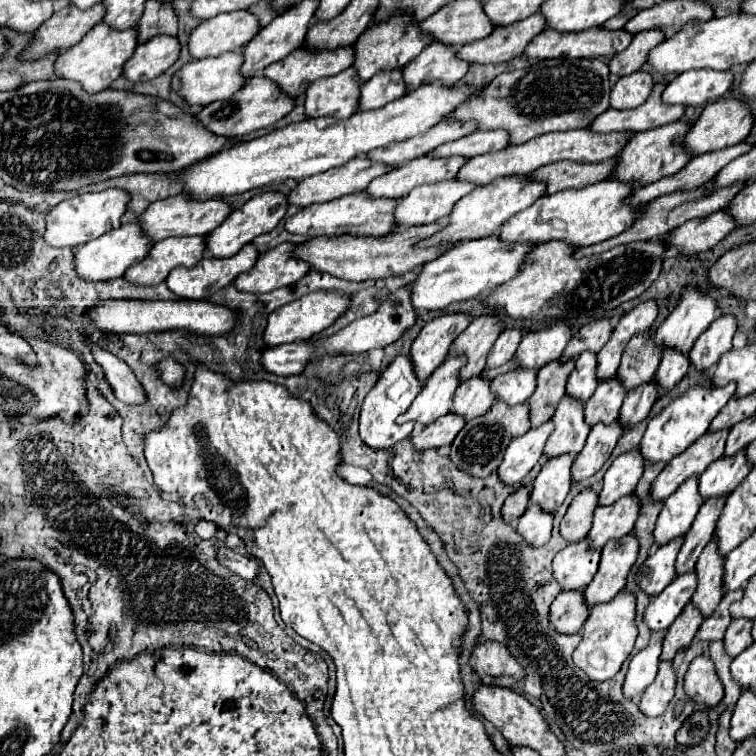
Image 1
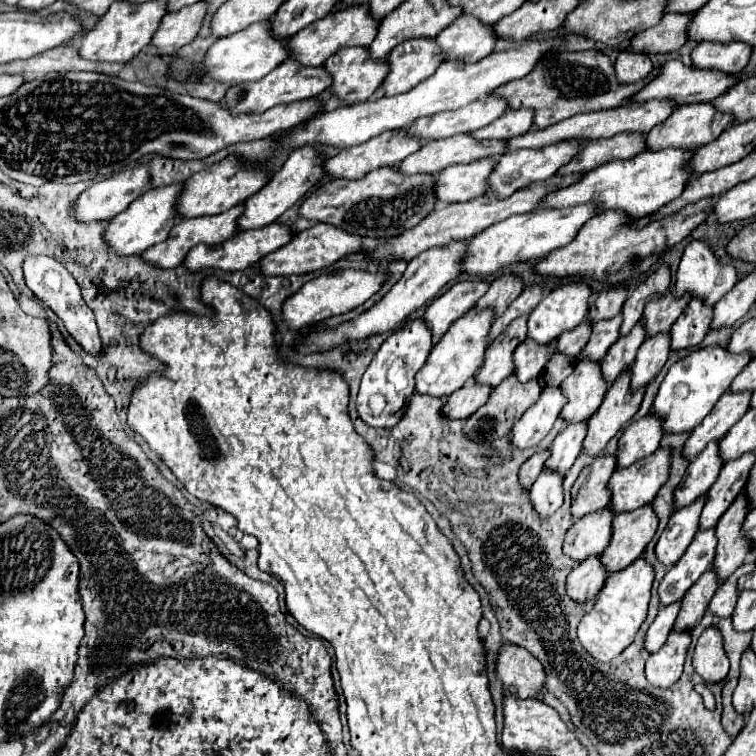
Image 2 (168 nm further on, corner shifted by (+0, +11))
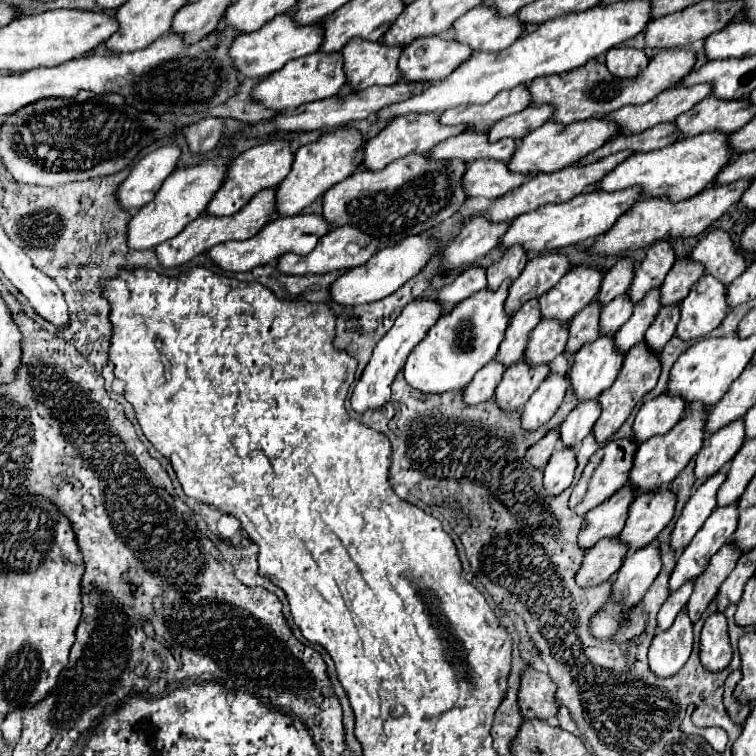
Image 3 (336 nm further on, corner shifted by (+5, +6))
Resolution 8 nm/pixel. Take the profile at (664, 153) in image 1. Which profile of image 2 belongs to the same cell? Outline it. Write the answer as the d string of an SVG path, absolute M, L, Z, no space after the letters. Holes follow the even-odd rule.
M693 103L693 105L679 105L669 117L667 121L655 125L647 137L645 137L645 149L647 151L661 151L661 149L683 149L683 151L695 151L703 145L707 145L709 141L717 139L721 135L721 131L725 131L731 125L733 117L725 117L723 113L717 113L717 109L713 109L711 103Z

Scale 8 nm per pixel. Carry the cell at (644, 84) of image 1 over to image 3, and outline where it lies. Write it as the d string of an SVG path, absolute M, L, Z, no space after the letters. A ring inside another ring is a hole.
M618 46L606 52L606 66L618 78L634 78L648 66L648 58L644 50Z

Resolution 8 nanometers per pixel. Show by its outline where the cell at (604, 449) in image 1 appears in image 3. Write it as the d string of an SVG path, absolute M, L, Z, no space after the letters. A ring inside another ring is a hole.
M640 342L640 344L632 346L626 352L626 358L624 358L624 364L622 364L622 370L620 370L618 378L614 380L614 384L610 388L606 388L598 396L598 402L602 406L602 414L600 414L600 418L598 418L596 426L594 426L594 436L596 436L596 440L600 444L608 442L608 438L626 422L626 418L630 416L630 412L634 410L634 406L642 400L642 396L648 394L656 386L660 370L662 370L660 358L648 348L646 342Z

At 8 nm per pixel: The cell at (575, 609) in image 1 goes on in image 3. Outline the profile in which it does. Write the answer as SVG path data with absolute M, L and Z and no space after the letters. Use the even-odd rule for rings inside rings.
M620 536L600 540L584 556L582 568L576 574L578 586L596 586L600 582L610 580L610 576L620 570L628 550L630 548L620 540Z

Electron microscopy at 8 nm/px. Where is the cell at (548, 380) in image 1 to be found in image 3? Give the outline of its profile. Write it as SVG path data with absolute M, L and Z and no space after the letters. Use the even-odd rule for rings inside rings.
M598 300L590 302L588 306L584 306L584 310L580 310L576 314L576 318L572 318L570 322L570 338L566 344L566 352L574 354L580 350L580 344L584 342L592 342L598 338L598 324L600 324L600 310L602 304Z

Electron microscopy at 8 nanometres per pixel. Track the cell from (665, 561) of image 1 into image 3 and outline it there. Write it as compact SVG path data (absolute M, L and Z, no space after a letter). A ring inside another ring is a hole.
M718 470L710 478L706 478L702 484L696 486L694 494L690 496L688 504L682 510L682 516L676 520L676 528L672 532L672 548L680 552L684 546L690 544L694 534L702 528L706 518L716 508L716 492L726 480L726 472Z

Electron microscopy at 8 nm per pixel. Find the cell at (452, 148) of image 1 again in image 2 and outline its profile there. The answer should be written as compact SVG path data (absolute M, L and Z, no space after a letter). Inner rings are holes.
M519 109L519 111L507 111L493 123L477 129L471 133L475 139L509 139L515 135L525 133L531 127L533 111L531 109Z

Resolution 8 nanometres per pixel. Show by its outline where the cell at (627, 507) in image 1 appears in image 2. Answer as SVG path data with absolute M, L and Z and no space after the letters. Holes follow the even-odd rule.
M657 449L645 461L631 465L629 469L615 471L609 481L611 501L607 509L617 513L629 513L643 505L649 505L661 485L669 477L669 451Z

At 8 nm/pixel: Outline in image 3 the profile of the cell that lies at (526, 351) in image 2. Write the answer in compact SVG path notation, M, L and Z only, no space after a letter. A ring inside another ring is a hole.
M542 318L530 334L524 358L536 364L550 364L558 354L564 354L568 340L568 322L556 322L554 318Z

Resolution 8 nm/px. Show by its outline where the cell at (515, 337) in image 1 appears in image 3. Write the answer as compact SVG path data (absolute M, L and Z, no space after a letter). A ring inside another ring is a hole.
M546 252L542 256L532 258L522 270L522 274L514 280L510 296L506 300L506 310L514 314L526 300L542 296L566 274L568 268L570 262L564 252Z

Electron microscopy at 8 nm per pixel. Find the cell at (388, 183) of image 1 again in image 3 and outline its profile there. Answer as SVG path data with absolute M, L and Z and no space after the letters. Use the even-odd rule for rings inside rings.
M466 132L460 136L452 136L432 148L432 158L460 158L464 162L474 162L480 158L494 158L508 162L516 150L514 138L504 138L498 142L488 140L488 132Z

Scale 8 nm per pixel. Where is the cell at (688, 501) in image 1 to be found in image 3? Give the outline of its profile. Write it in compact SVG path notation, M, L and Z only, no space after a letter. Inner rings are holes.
M738 418L724 428L706 436L702 450L696 456L696 478L702 482L722 468L740 450L746 440L744 418Z

